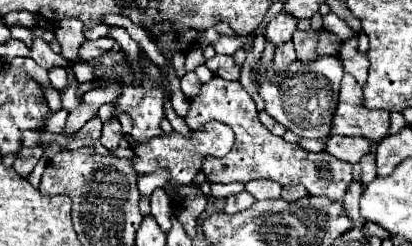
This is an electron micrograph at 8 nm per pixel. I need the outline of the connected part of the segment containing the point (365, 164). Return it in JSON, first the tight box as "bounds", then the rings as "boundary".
{"bounds":[361,153,377,185],"boundary":[[[367,153],[361,159],[361,183],[363,185],[369,185],[375,177],[377,177],[377,171],[375,171],[375,155],[373,153]]]}

